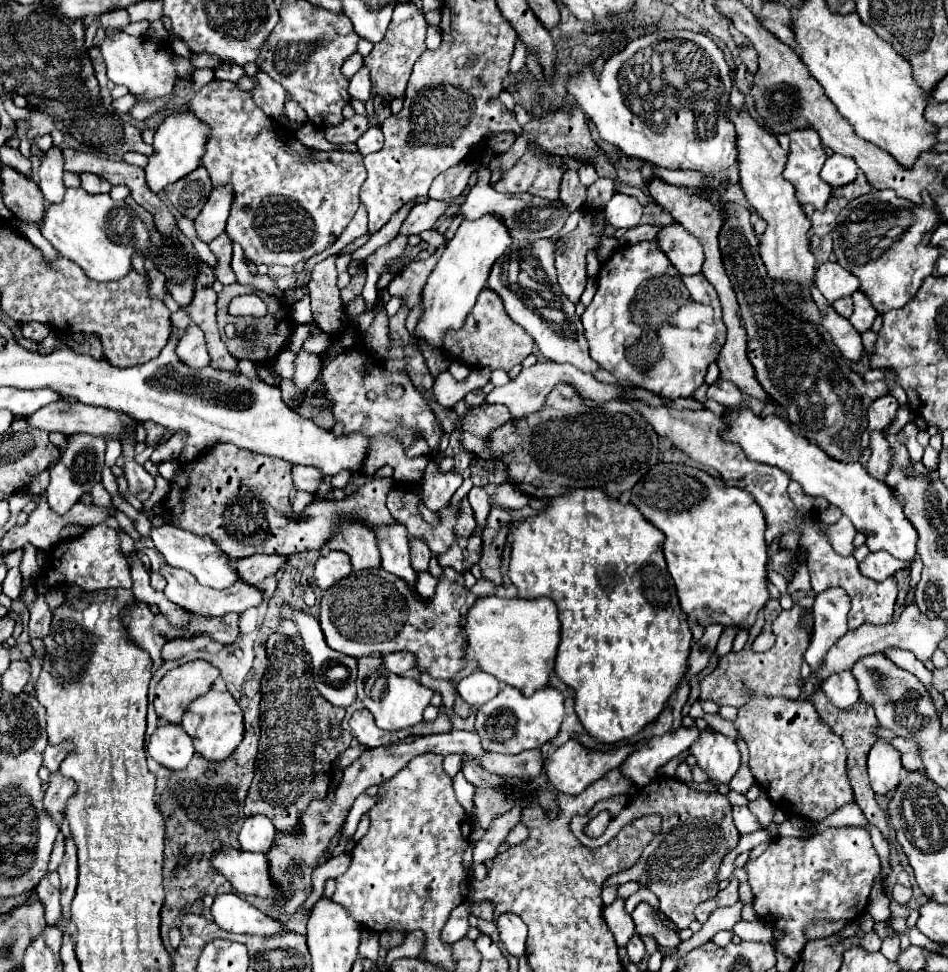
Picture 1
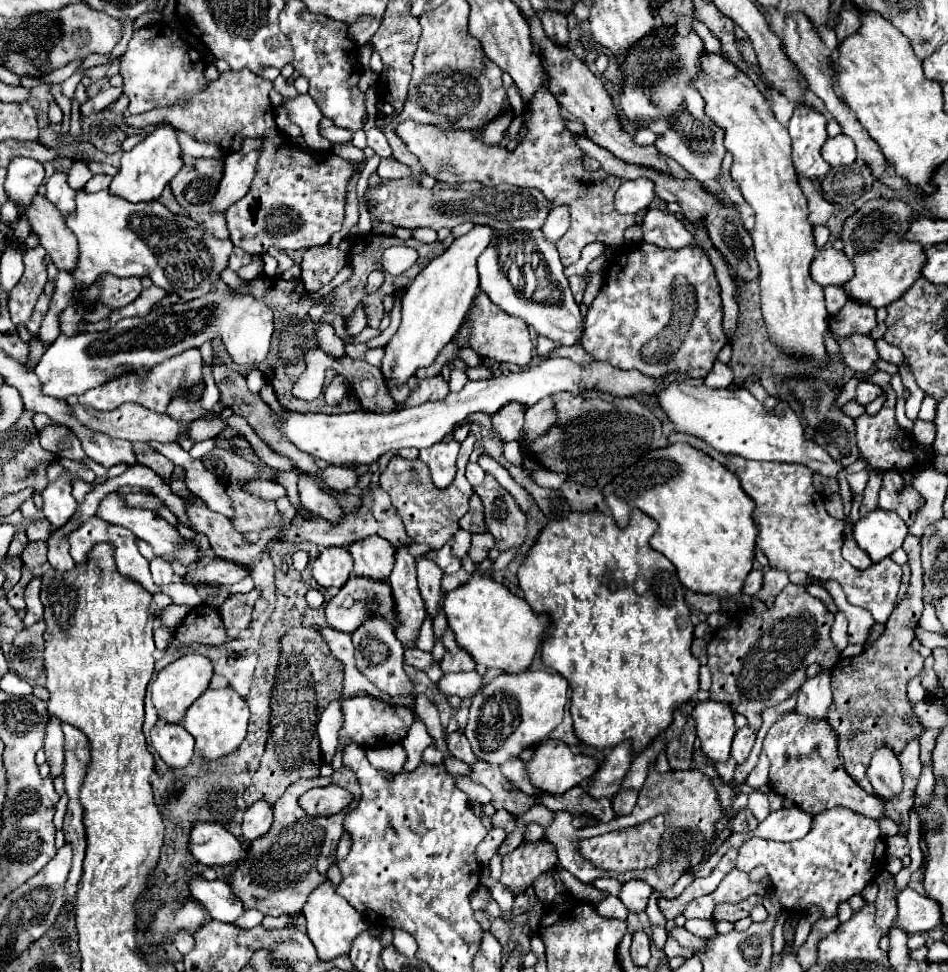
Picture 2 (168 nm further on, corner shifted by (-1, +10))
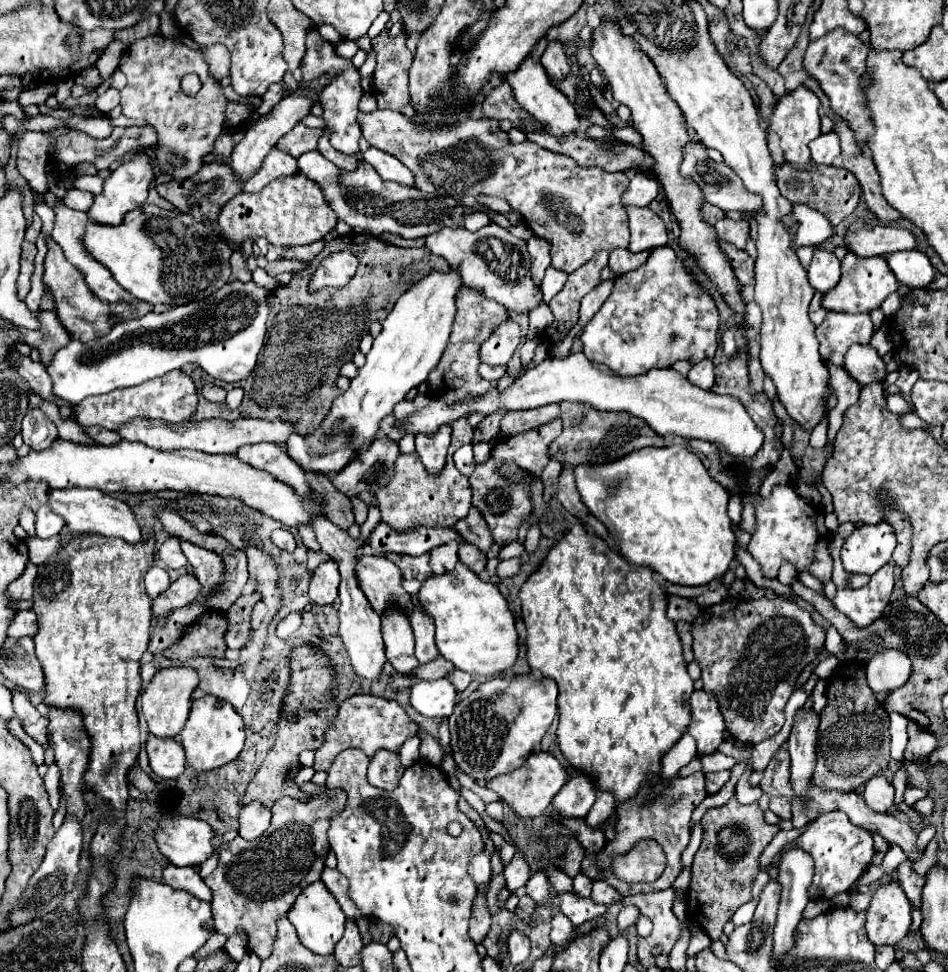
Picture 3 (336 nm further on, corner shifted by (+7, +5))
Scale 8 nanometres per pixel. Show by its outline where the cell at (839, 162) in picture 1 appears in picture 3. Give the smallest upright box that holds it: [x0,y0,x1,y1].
[809,131,841,165]

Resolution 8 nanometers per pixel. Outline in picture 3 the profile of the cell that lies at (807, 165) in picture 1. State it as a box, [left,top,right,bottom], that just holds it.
[769,85,821,165]

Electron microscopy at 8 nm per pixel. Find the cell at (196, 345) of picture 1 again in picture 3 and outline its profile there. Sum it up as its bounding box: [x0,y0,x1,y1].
[75,371,197,429]

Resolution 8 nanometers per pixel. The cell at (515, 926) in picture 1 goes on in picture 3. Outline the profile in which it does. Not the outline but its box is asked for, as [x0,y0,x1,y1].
[469,851,491,891]

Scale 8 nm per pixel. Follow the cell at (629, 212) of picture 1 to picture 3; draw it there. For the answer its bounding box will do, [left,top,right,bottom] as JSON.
[621,171,659,207]

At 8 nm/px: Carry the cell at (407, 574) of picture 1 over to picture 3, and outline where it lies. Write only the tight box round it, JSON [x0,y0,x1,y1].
[383,607,419,677]

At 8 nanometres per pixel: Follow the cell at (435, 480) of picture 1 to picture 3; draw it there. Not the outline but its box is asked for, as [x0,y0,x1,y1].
[415,427,451,473]

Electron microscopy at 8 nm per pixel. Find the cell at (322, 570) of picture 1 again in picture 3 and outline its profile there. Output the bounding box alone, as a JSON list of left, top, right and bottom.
[309,561,341,605]

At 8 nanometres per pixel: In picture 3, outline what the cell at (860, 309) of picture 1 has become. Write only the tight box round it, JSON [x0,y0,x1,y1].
[817,313,873,365]

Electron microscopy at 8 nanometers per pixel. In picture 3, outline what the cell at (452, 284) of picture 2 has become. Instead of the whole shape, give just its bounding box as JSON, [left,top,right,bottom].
[287,271,459,475]

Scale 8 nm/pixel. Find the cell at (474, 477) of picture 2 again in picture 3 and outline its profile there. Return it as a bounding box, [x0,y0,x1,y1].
[453,445,475,475]

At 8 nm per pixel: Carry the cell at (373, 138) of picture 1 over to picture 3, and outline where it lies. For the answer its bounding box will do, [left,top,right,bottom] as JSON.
[363,147,415,187]

